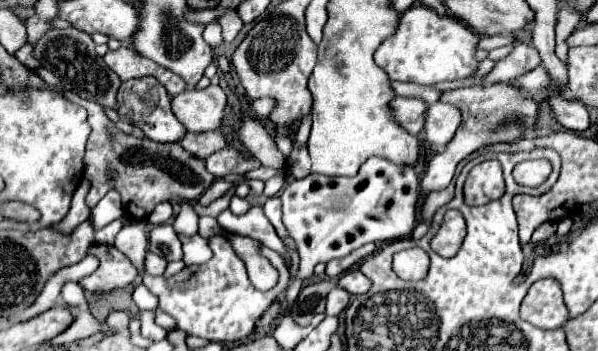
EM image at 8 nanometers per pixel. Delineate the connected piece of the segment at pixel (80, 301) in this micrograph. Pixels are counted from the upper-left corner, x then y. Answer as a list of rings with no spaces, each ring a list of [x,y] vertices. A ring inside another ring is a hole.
[[[64,283],[60,299],[64,303],[68,303],[70,307],[74,307],[74,309],[88,309],[88,303],[86,303],[86,297],[84,297],[84,289],[78,283]]]

